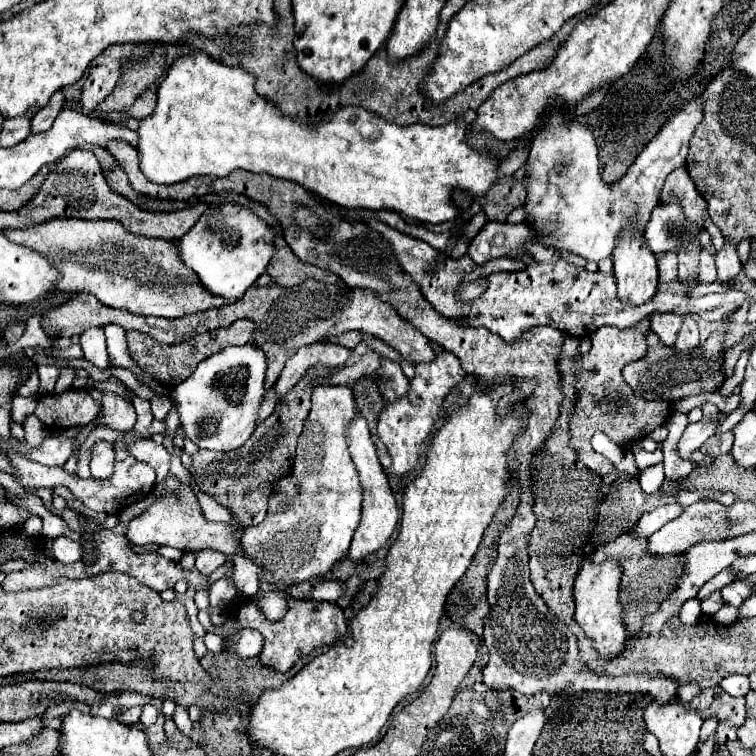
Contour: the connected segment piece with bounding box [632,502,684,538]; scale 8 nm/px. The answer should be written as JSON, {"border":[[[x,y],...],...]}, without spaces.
{"border":[[[674,502],[674,504],[668,504],[668,506],[660,506],[660,508],[652,510],[652,512],[646,512],[646,514],[638,520],[638,524],[634,526],[632,532],[634,532],[638,538],[648,538],[648,536],[654,534],[656,530],[660,530],[666,522],[674,520],[676,516],[680,516],[682,510],[684,510],[684,508]]]}

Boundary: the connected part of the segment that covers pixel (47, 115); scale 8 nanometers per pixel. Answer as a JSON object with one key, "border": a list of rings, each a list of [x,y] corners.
{"border":[[[58,90],[58,92],[50,98],[48,106],[42,108],[42,110],[38,110],[38,112],[34,114],[34,118],[32,118],[32,132],[36,134],[36,132],[50,130],[50,126],[54,124],[56,116],[58,116],[60,110],[62,110],[62,106],[64,106],[64,92]]]}

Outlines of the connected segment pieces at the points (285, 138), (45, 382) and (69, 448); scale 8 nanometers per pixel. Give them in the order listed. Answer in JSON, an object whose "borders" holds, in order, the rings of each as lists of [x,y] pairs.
{"borders":[[[[192,50],[188,56],[180,56],[166,74],[164,82],[158,86],[156,110],[140,120],[138,126],[138,154],[142,172],[156,184],[176,184],[184,182],[196,174],[228,176],[234,170],[246,170],[254,174],[272,174],[276,178],[292,180],[308,190],[316,192],[320,198],[340,206],[340,208],[360,208],[360,210],[390,210],[402,216],[442,224],[458,218],[460,210],[450,200],[454,190],[468,192],[474,200],[496,182],[498,162],[472,150],[466,144],[466,122],[456,118],[444,126],[396,126],[374,112],[360,106],[344,106],[332,110],[326,122],[304,124],[284,116],[272,100],[266,100],[256,92],[256,76],[240,66],[226,66],[214,62],[204,52]]],[[[38,364],[36,372],[40,376],[40,390],[46,394],[54,392],[54,384],[60,374],[60,366],[58,364]]],[[[66,434],[48,436],[40,444],[40,448],[28,448],[26,440],[16,440],[16,438],[12,438],[12,444],[16,444],[16,448],[20,448],[20,452],[28,456],[28,460],[36,460],[38,464],[44,466],[62,466],[74,452],[74,440]]]]}

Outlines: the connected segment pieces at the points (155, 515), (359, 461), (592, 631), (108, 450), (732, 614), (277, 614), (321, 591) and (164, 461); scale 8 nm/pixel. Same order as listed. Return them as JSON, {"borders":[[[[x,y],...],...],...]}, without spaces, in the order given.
{"borders":[[[[180,484],[178,486],[178,496],[170,498],[164,496],[164,500],[156,502],[148,512],[144,512],[142,516],[134,518],[126,530],[128,540],[132,544],[160,544],[160,546],[172,546],[178,550],[200,550],[200,548],[216,548],[228,556],[238,554],[240,552],[240,538],[236,534],[232,534],[232,530],[226,524],[216,524],[216,522],[206,522],[198,502],[194,498],[194,492],[188,484]]],[[[356,416],[352,420],[352,424],[348,426],[348,444],[350,444],[350,454],[352,454],[352,460],[354,460],[354,466],[358,468],[358,474],[360,474],[360,484],[364,488],[362,510],[368,510],[368,518],[362,518],[360,526],[354,532],[354,540],[352,540],[352,546],[348,550],[348,556],[352,560],[362,560],[368,554],[380,550],[390,540],[390,536],[392,536],[392,532],[398,524],[398,508],[396,508],[396,500],[390,492],[388,478],[386,478],[386,474],[384,474],[384,470],[378,462],[376,446],[372,442],[370,432],[368,432],[366,420],[362,416]]],[[[590,558],[584,560],[580,574],[574,582],[574,600],[576,612],[574,620],[586,632],[586,636],[594,642],[596,652],[604,660],[612,660],[622,652],[622,646],[628,638],[626,628],[622,624],[622,604],[618,600],[620,592],[620,566],[614,560],[606,560],[602,564],[594,564]]],[[[94,442],[92,456],[90,456],[90,472],[92,478],[104,480],[114,474],[114,444],[110,442]]],[[[724,604],[724,606],[714,614],[714,620],[716,620],[718,624],[732,624],[732,622],[740,620],[740,618],[738,618],[738,608],[734,608],[734,606],[730,606],[730,604]]],[[[270,592],[270,594],[264,594],[260,600],[260,606],[262,606],[262,612],[266,614],[268,620],[280,620],[286,612],[286,602],[284,602],[284,596],[280,596],[278,592]]],[[[328,580],[328,582],[320,582],[320,584],[314,584],[314,590],[312,590],[312,600],[326,600],[326,602],[336,602],[342,594],[344,594],[344,588],[346,584],[340,582],[340,580]]],[[[150,438],[138,440],[128,446],[128,452],[136,456],[136,460],[150,464],[156,470],[157,485],[166,478],[168,468],[170,468],[170,452],[164,446],[158,446]]]]}

